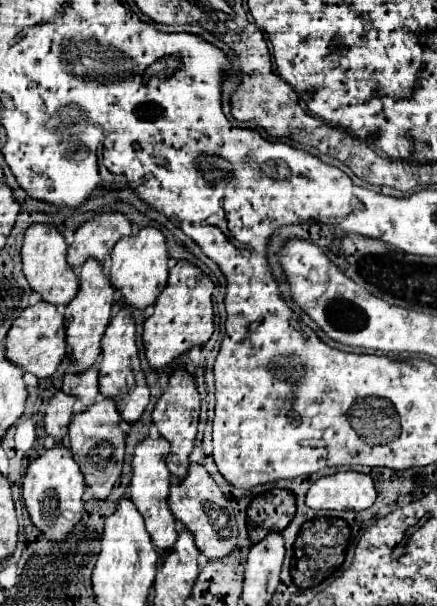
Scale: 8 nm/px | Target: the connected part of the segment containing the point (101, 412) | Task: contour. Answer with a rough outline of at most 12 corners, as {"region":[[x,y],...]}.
{"region":[[105,398],[75,414],[71,454],[93,498],[121,476],[125,434]]}

